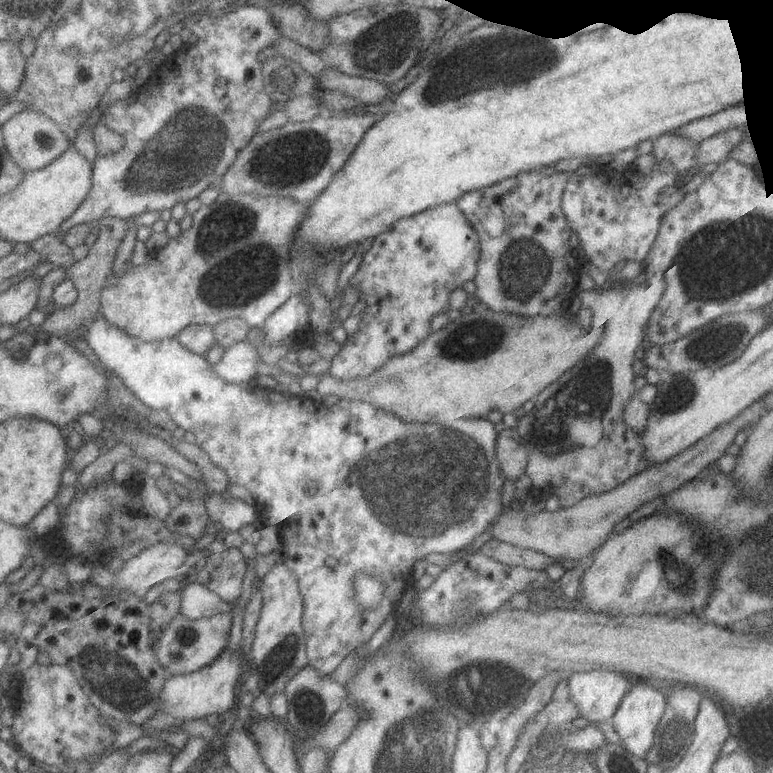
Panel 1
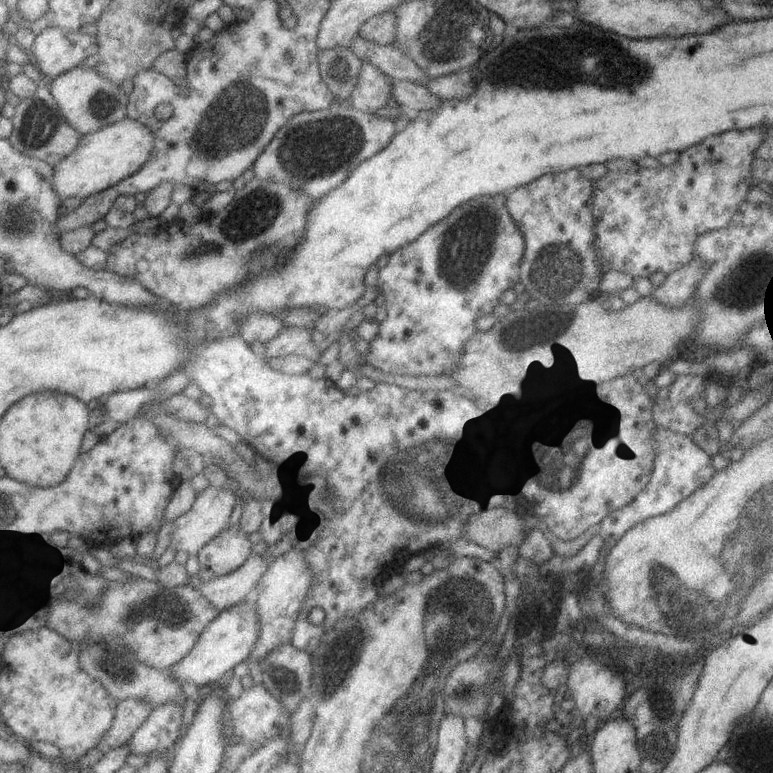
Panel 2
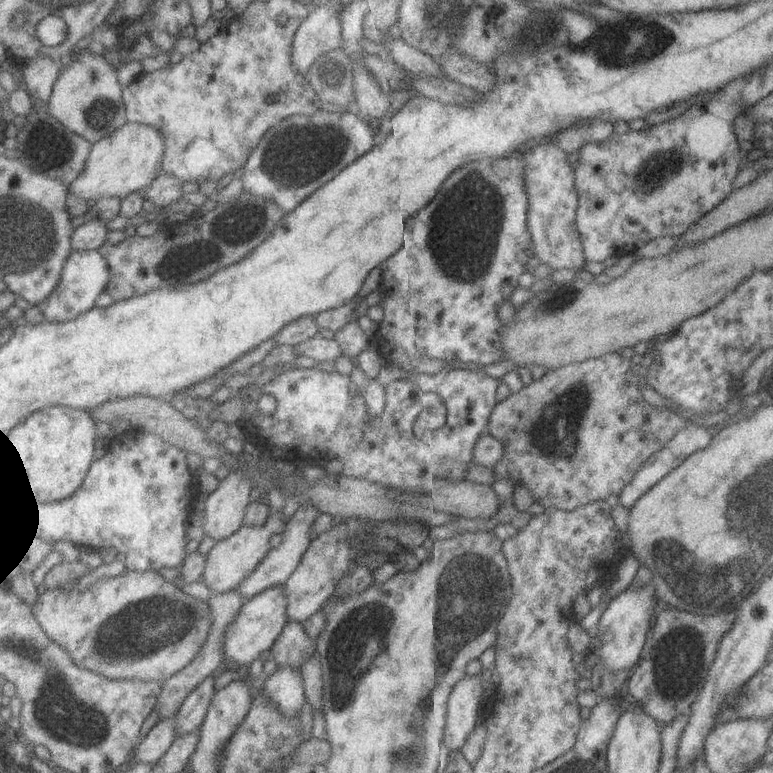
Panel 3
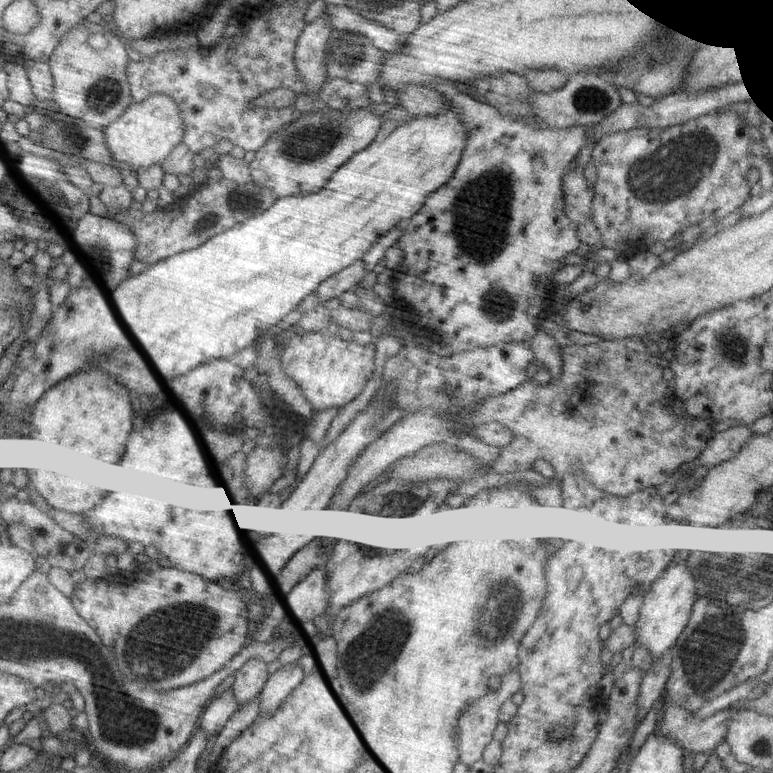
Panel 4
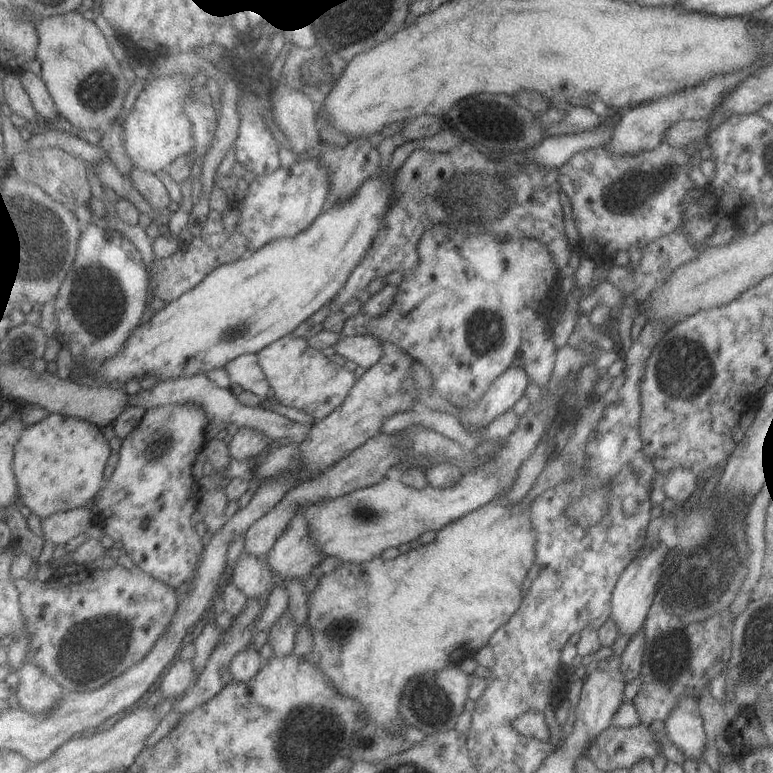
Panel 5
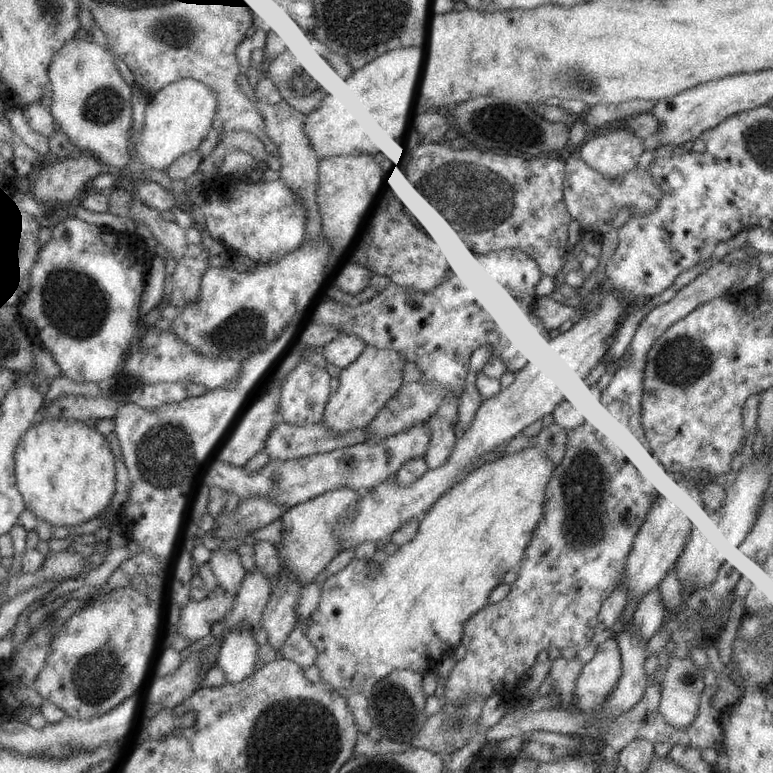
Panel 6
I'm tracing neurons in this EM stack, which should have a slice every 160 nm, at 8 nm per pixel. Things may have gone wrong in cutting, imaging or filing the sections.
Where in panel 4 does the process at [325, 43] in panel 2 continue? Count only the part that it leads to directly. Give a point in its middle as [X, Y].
[309, 60]

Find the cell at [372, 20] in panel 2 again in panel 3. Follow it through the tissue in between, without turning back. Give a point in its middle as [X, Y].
[380, 9]

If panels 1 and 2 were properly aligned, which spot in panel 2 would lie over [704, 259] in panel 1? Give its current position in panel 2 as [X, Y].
[722, 280]

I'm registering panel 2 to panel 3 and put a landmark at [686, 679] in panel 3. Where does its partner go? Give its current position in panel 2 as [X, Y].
[671, 711]

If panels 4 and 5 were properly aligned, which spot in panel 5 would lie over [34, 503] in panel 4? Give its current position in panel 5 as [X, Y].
[13, 500]

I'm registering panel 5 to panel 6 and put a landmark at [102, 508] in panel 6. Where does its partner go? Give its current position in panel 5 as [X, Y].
[93, 502]

